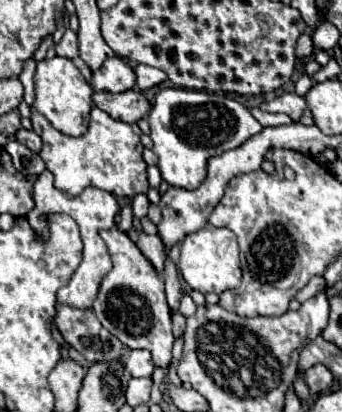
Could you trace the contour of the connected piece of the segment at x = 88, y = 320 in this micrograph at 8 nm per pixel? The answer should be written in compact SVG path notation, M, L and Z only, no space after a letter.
M60 306L56 308L54 314L54 326L60 330L64 340L72 344L88 362L98 362L98 360L120 360L120 354L126 350L94 316L92 310L78 310L70 306Z

